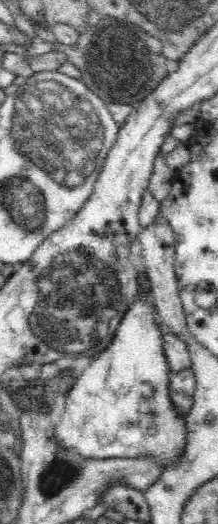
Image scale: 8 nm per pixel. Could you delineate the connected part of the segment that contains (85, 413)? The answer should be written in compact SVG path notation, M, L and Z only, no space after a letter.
M137 290L106 350L91 359L90 366L67 392L65 409L54 426L54 437L65 450L74 450L87 460L152 457L156 462L164 463L164 468L173 466L181 458L186 446L186 423L182 414L176 411L168 392L171 373L164 355L160 323L155 319L154 304L151 292Z

